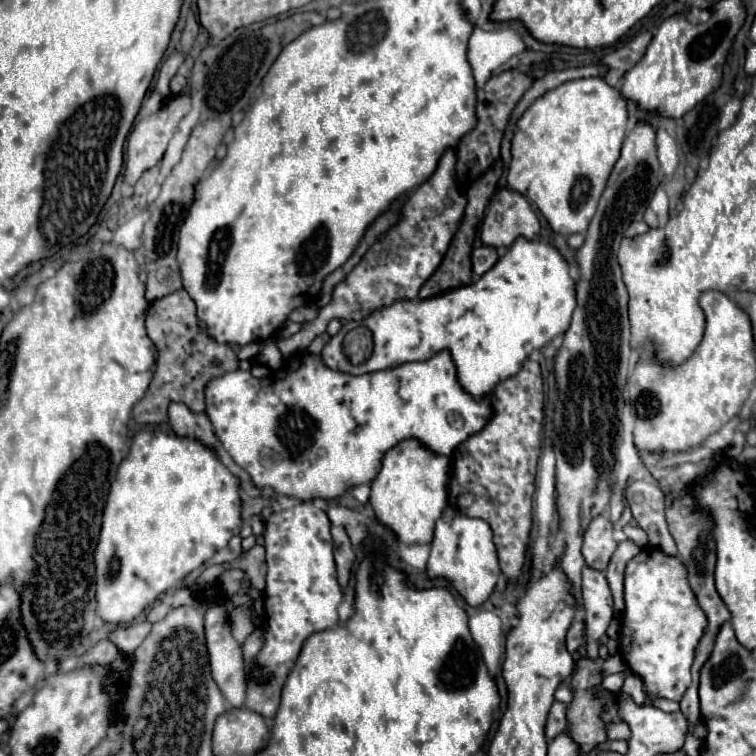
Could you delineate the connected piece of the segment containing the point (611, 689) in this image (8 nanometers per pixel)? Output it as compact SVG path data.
M620 672L604 678L602 688L609 693L616 694L623 685L626 673Z

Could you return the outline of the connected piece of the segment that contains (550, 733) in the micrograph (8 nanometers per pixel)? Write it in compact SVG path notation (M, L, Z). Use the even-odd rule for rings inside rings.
M554 701L550 713L548 713L548 723L546 723L546 737L554 739L558 733L562 733L568 727L566 721L566 705L560 701Z

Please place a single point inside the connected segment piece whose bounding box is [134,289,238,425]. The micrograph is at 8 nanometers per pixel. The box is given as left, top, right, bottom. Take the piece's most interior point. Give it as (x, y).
(186, 353)

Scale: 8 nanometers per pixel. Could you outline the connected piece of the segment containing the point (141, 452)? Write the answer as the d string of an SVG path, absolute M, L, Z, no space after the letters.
M138 431L128 457L120 463L116 479L110 485L100 541L94 551L98 615L112 625L130 623L156 601L160 593L182 581L218 549L226 547L240 529L240 479L218 459L212 447L206 447L194 437L176 437L164 431Z

